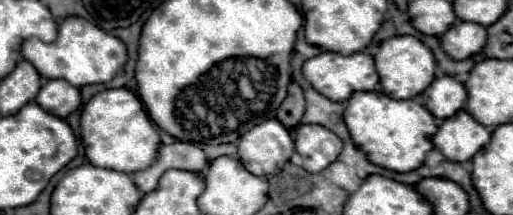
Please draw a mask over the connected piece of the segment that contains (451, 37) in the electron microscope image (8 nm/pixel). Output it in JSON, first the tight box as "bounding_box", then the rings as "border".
{"bounding_box":[439,23,487,61],"border":[[[455,23],[445,31],[445,35],[441,35],[439,41],[449,57],[461,61],[479,53],[485,47],[487,29],[479,27],[477,23]]]}

